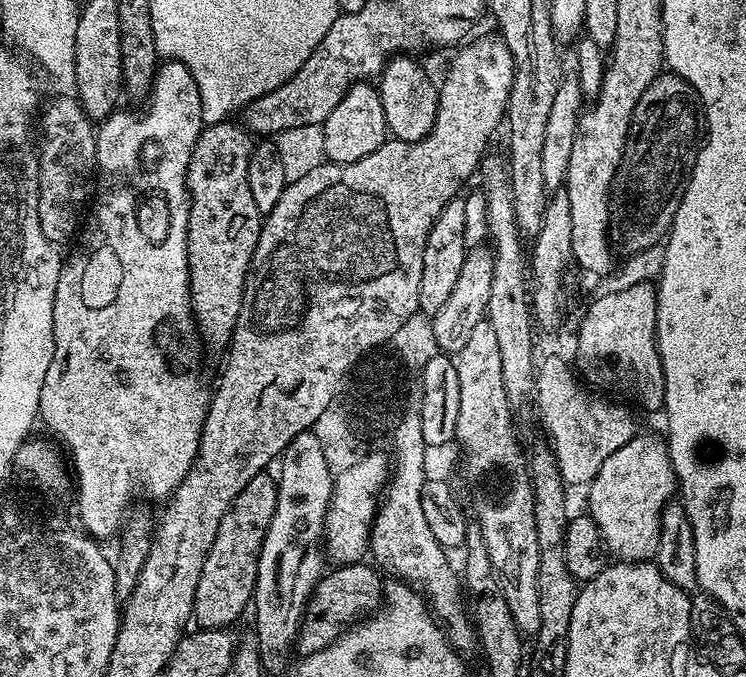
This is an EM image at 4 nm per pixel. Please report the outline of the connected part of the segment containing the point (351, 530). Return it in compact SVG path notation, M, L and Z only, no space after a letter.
M371 452L369 454L361 455L357 460L347 463L342 469L344 470L341 473L339 471L335 475L335 478L333 479L332 496L331 496L330 506L327 508L326 522L324 523L324 539L323 539L324 550L325 553L327 554L327 557L331 561L333 559L334 560L333 563L336 563L337 565L357 563L363 557L361 556L363 552L365 555L365 552L367 551L367 548L369 547L370 544L373 518L376 516L376 511L379 508L379 501L381 499L381 496L383 495L383 490L390 479L390 460L385 453Z

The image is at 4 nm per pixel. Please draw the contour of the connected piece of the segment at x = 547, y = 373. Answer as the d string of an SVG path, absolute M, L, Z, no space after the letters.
M556 354L543 357L537 365L534 404L537 404L542 424L552 438L550 444L559 474L567 485L591 483L606 458L638 432L629 407L615 404L584 385L573 365Z

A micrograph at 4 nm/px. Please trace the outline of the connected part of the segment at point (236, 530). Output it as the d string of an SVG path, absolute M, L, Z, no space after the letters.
M268 474L250 478L250 482L246 482L246 490L232 500L227 514L222 518L222 526L218 526L214 546L210 546L198 578L192 614L199 627L228 628L244 611L249 611L256 585L256 563L266 530L274 518L275 505L276 480Z

